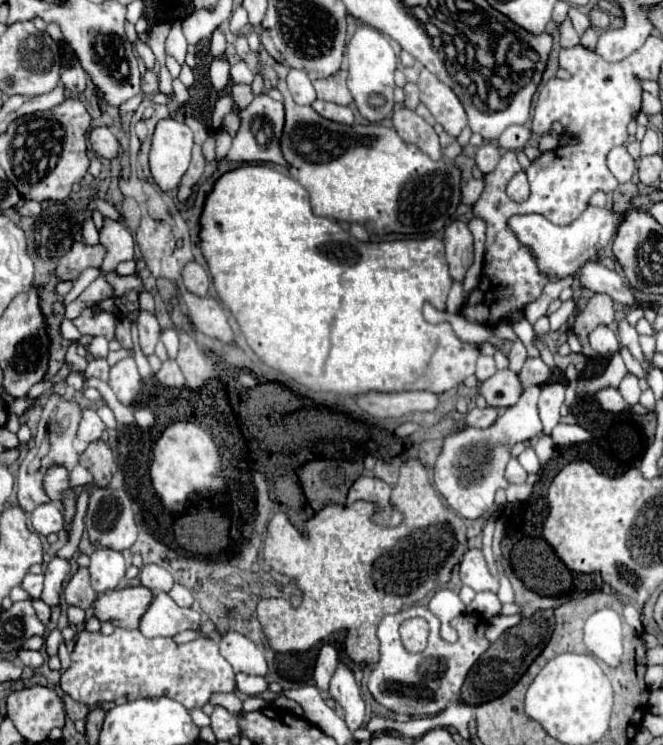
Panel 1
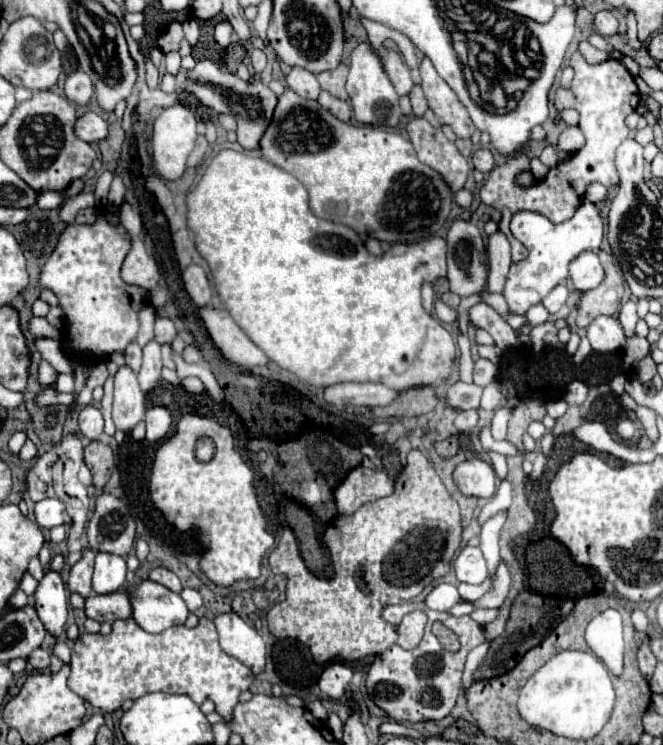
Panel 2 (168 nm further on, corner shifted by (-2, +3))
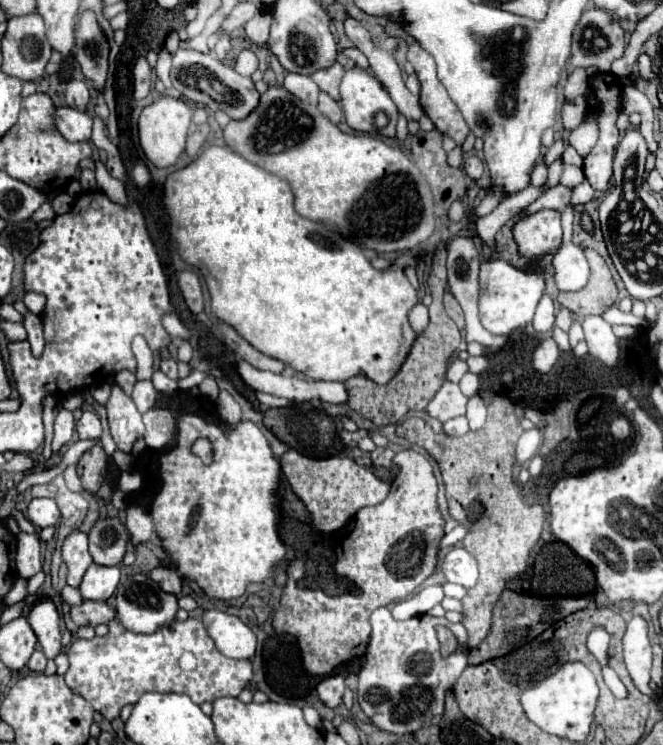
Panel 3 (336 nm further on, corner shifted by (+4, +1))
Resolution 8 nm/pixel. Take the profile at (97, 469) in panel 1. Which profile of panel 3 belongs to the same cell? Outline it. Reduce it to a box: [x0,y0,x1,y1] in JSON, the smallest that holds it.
[77,443,107,493]

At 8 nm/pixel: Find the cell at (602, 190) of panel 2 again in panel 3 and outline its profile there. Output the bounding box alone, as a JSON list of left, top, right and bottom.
[561,165,583,187]

